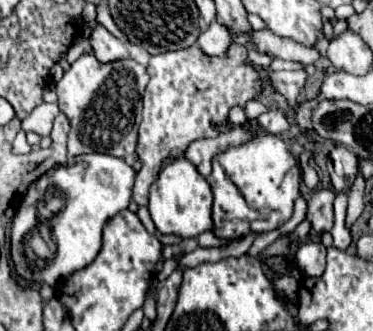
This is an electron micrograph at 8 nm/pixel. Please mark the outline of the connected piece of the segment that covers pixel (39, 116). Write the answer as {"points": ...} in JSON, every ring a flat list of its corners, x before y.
{"points":[[41,103,39,107,33,109,33,113,29,117,23,119,23,131,33,131,33,133,45,137,45,135,49,135,51,125,57,115,59,115,57,103]]}

